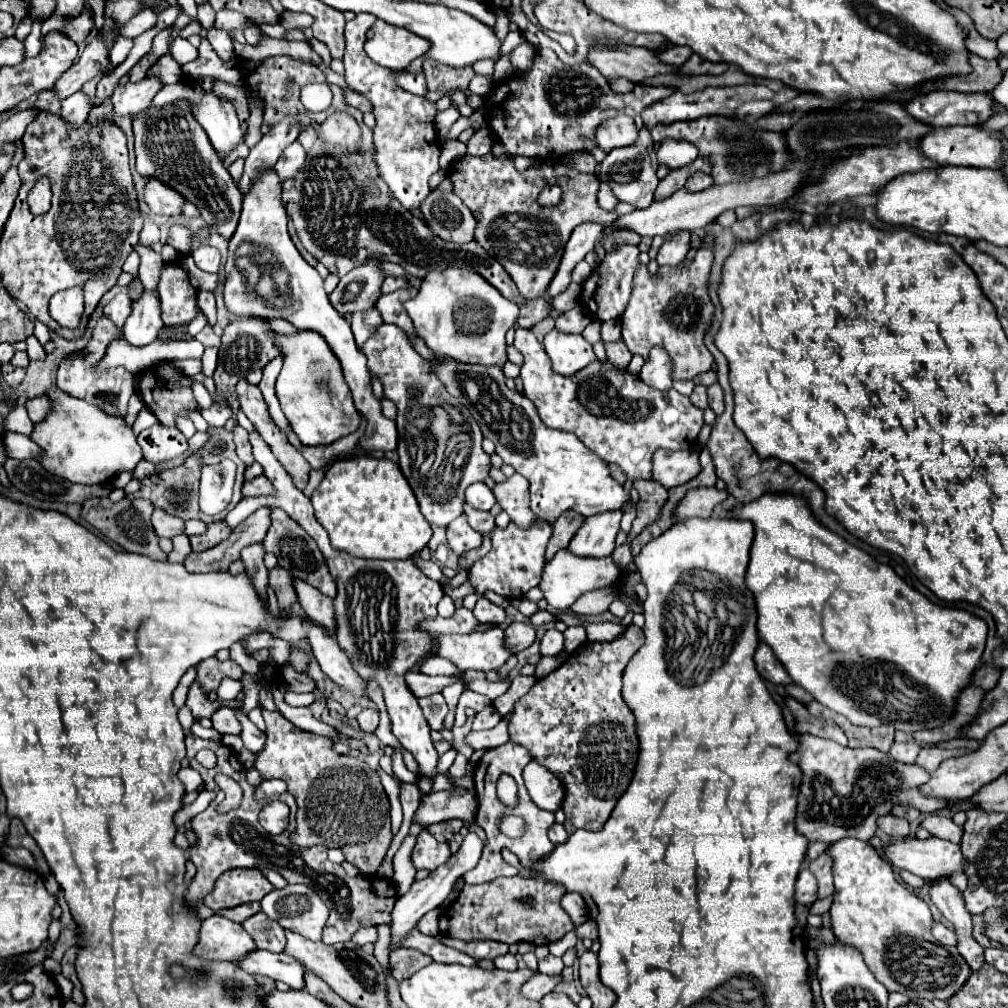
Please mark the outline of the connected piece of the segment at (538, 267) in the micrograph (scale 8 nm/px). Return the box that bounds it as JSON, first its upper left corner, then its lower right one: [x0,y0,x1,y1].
[449,153,635,299]

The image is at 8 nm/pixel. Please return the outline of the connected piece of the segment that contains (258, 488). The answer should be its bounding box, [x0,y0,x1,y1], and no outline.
[243,475,275,497]

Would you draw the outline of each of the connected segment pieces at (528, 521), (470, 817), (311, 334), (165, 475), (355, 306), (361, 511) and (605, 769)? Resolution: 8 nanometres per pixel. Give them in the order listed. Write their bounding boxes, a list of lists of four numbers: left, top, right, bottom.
[[493,473,537,529],[413,787,475,827],[275,331,361,445],[135,459,215,523],[329,257,385,313],[311,457,431,559],[509,623,643,835]]

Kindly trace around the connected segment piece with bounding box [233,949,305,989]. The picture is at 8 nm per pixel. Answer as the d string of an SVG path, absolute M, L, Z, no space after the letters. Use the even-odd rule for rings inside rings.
M263 949L249 951L239 961L233 961L239 969L251 975L267 975L271 979L287 983L291 989L303 989L303 967L295 963L295 959L289 959L289 955L271 953Z

